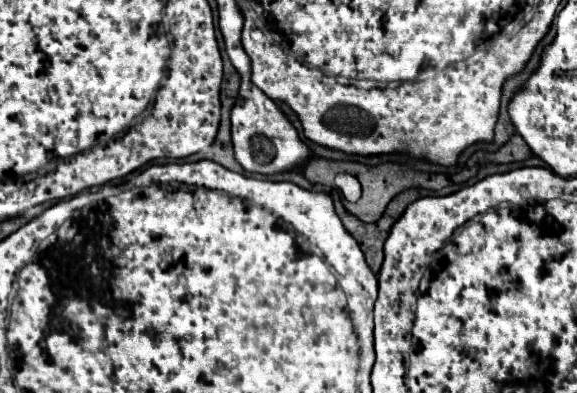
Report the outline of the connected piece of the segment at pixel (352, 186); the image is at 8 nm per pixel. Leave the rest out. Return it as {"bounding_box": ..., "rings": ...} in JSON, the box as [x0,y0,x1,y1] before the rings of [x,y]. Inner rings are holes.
{"bounding_box":[338,172,362,202],"rings":[[[348,172],[338,174],[338,190],[342,190],[344,198],[350,200],[350,202],[356,202],[360,198],[360,194],[362,194],[362,186],[360,186],[358,178],[348,174]]]}

